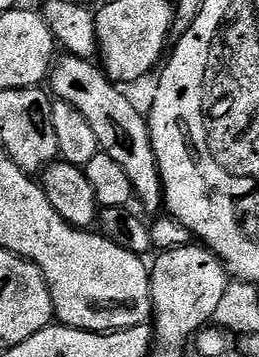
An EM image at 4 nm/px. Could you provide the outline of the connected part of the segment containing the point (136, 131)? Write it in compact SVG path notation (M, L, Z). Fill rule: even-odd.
M66 53L56 58L49 76L50 83L50 94L56 100L73 105L77 113L81 113L81 117L89 121L99 142L100 152L113 157L113 161L117 161L117 165L125 169L135 190L137 203L147 211L158 212L164 206L163 182L159 176L159 162L153 153L151 130L147 127L144 112L135 108L134 101L123 92L126 90L120 84L113 83L102 66L90 59Z

